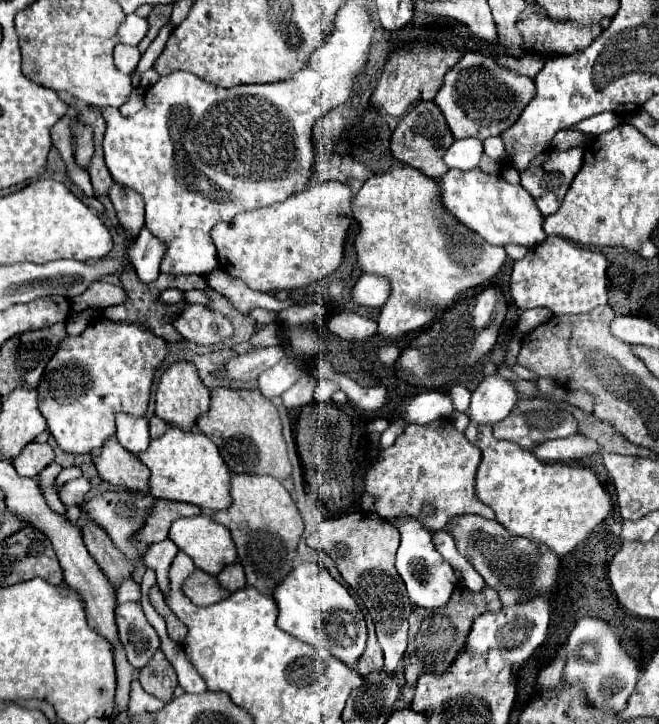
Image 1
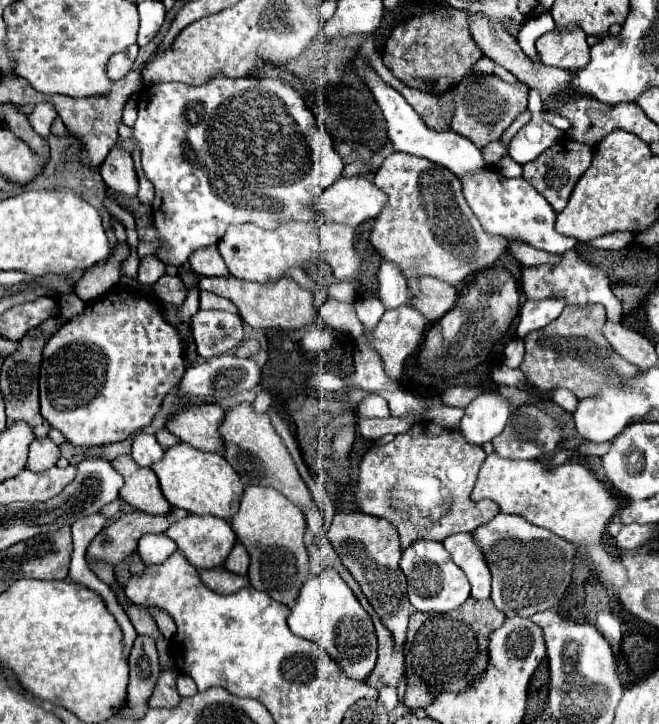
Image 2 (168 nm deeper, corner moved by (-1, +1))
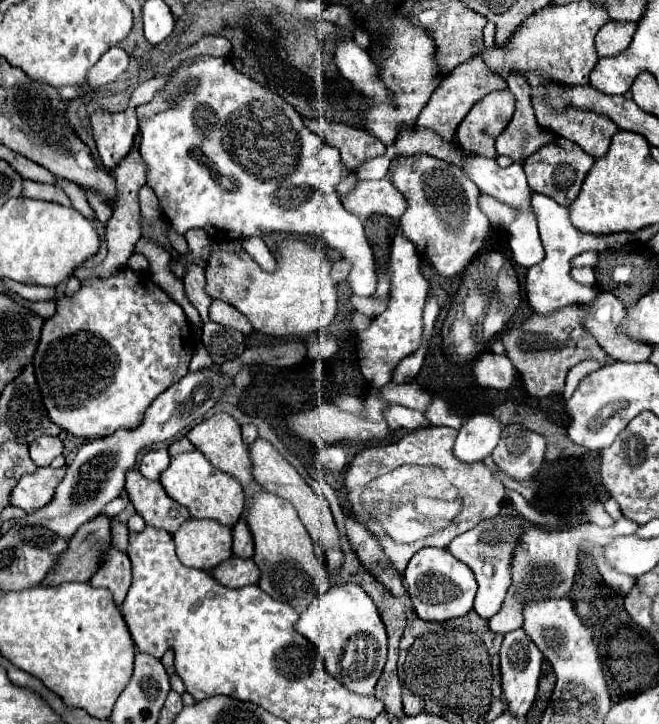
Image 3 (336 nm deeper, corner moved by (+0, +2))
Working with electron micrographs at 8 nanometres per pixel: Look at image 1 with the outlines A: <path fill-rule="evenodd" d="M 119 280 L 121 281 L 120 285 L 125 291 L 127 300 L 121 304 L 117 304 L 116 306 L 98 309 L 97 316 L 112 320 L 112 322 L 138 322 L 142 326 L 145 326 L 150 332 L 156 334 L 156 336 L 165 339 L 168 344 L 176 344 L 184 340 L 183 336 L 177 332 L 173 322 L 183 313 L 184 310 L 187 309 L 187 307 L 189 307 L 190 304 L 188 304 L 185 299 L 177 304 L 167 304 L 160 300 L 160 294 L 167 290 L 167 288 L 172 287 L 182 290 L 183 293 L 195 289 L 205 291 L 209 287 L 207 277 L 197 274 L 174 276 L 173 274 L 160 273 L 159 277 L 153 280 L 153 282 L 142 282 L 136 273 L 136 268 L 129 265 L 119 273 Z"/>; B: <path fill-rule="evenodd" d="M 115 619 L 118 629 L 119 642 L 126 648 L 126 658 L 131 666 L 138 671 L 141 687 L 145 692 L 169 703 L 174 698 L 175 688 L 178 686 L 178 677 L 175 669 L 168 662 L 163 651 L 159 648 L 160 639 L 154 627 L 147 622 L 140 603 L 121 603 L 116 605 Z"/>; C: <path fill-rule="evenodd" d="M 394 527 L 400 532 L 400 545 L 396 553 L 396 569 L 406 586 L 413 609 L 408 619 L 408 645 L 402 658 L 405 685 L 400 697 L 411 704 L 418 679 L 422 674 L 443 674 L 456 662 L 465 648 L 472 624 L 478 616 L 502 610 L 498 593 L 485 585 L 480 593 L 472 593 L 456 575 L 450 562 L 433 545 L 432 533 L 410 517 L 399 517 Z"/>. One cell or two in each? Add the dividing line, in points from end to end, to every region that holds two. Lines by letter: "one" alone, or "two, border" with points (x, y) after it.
A: one
B: two, border (160, 649), (148, 660), (138, 671)
C: two, border (460, 584), (452, 591), (448, 602), (439, 608), (413, 607)

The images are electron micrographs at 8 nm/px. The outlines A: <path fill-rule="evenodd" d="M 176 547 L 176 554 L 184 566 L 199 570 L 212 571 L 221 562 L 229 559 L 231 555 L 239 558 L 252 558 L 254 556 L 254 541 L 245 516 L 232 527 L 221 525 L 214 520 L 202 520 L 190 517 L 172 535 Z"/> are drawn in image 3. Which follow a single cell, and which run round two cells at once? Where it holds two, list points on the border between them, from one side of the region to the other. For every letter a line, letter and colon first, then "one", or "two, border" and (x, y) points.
A: two, border (232, 527), (231, 551), (233, 554)

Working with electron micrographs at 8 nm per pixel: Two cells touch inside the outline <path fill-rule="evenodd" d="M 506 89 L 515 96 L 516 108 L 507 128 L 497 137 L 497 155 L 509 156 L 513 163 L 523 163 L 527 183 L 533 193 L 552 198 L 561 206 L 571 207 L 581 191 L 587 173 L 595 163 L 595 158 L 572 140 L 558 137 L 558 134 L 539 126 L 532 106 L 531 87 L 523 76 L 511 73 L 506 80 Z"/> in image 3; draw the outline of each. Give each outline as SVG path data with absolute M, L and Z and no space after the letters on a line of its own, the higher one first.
M511 73L506 89L515 96L516 108L507 128L497 137L495 149L497 155L509 156L513 163L525 163L526 158L557 139L558 134L539 126L532 106L531 87L523 76Z
M557 137L526 158L523 168L527 183L533 193L552 198L561 206L571 207L579 195L583 181L587 177L587 173L591 171L593 163L595 163L595 158L584 152L581 146L568 138Z

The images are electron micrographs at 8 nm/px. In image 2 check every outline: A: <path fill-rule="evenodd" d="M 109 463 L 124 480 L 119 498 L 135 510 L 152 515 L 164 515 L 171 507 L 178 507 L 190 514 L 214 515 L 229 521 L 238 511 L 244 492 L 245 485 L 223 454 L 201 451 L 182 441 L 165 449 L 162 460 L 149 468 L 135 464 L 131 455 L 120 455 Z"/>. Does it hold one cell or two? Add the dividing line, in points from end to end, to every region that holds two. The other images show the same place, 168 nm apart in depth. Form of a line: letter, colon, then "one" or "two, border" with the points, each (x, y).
A: two, border (150, 466), (157, 478), (163, 497), (171, 506)

